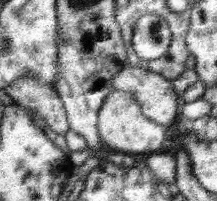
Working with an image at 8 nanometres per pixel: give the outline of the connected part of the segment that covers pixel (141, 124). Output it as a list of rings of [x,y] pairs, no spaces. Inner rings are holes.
[[[113,91],[103,103],[98,112],[97,130],[106,148],[123,151],[133,151],[133,154],[143,154],[143,151],[157,151],[167,139],[165,126],[151,121],[142,114],[142,107],[131,93]]]

